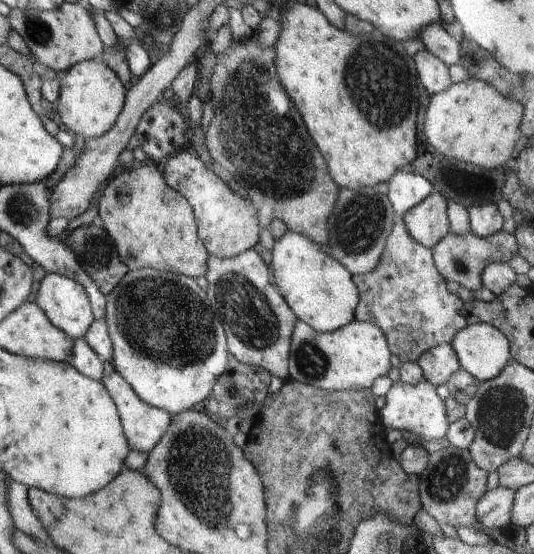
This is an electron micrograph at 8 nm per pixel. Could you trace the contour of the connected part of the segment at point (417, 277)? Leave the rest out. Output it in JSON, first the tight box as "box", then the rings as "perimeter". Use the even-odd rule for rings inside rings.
{"box":[352,220,467,363],"perimeter":[[[401,220],[396,222],[387,236],[376,268],[365,275],[352,274],[352,278],[359,292],[358,307],[354,311],[355,320],[377,324],[385,334],[391,353],[397,355],[402,363],[416,362],[427,350],[438,345],[451,344],[455,334],[467,325],[462,313],[464,303],[457,294],[451,294],[447,290],[447,281],[435,267],[432,251],[415,241]]]}

